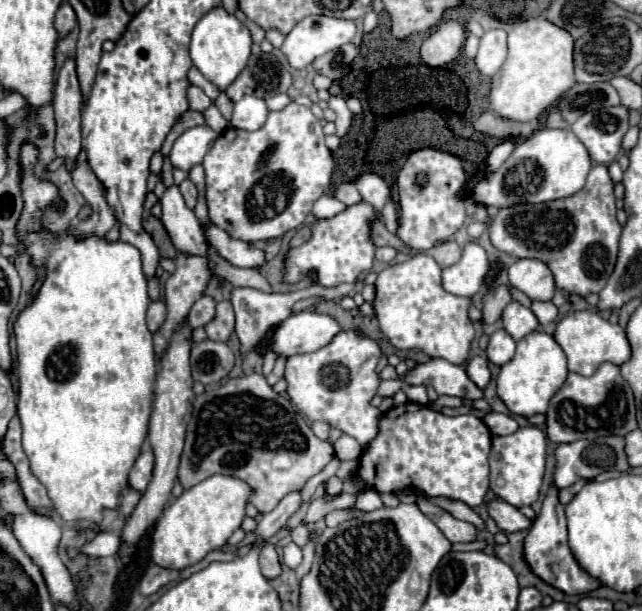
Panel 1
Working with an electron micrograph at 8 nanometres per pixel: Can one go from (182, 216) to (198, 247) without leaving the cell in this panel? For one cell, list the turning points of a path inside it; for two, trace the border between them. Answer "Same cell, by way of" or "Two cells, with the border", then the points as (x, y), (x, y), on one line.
Same cell, by way of (184, 238)

